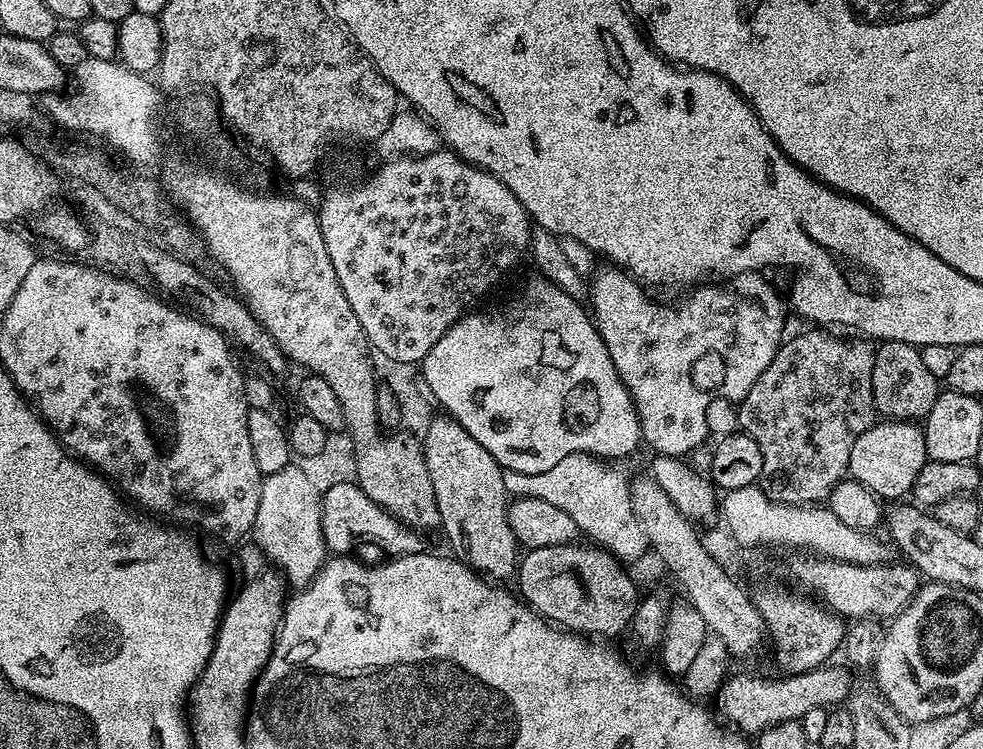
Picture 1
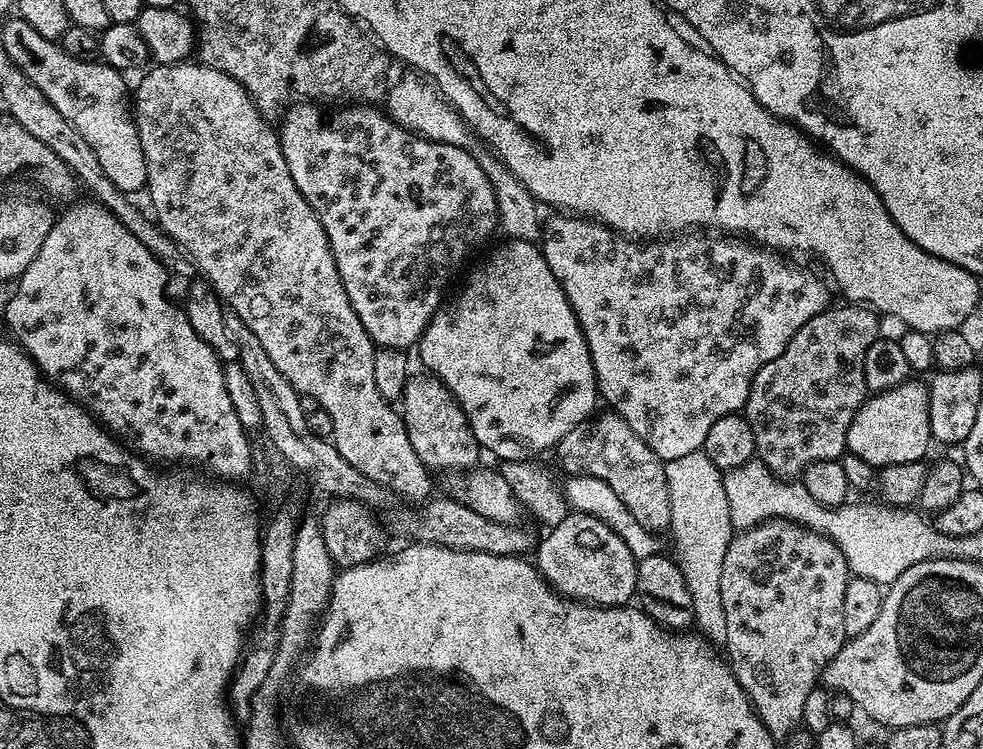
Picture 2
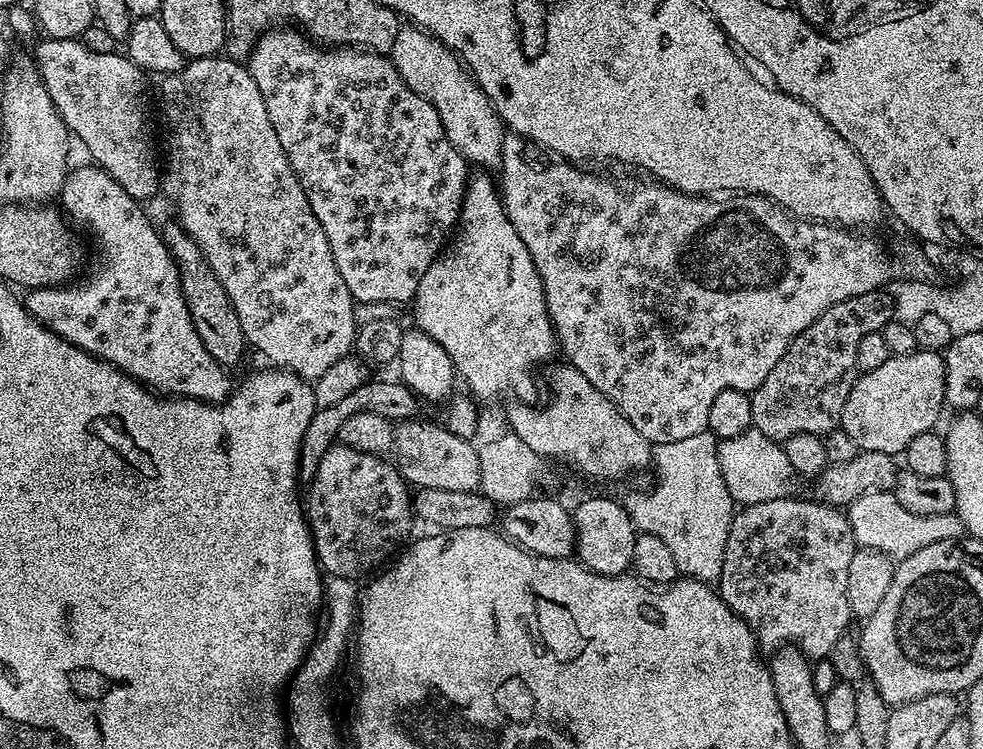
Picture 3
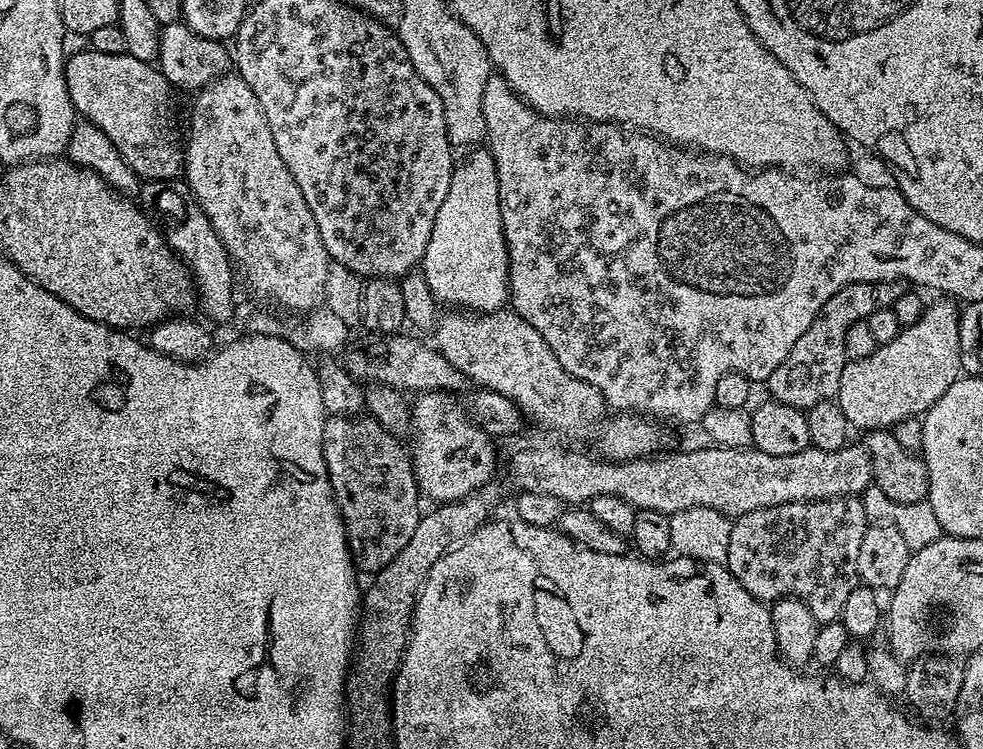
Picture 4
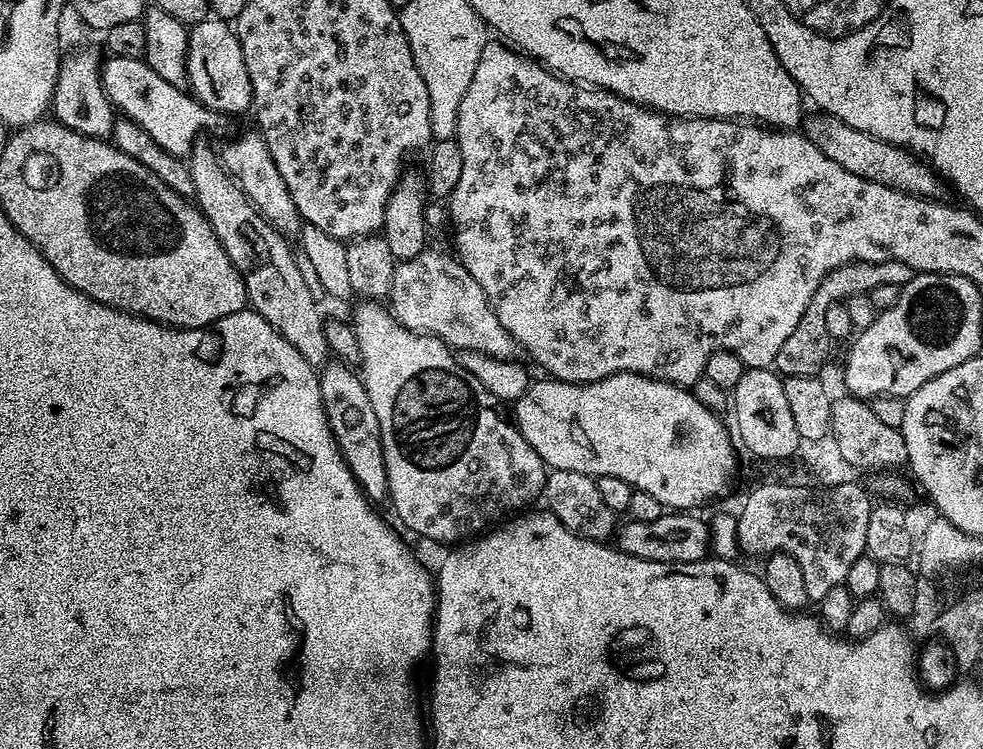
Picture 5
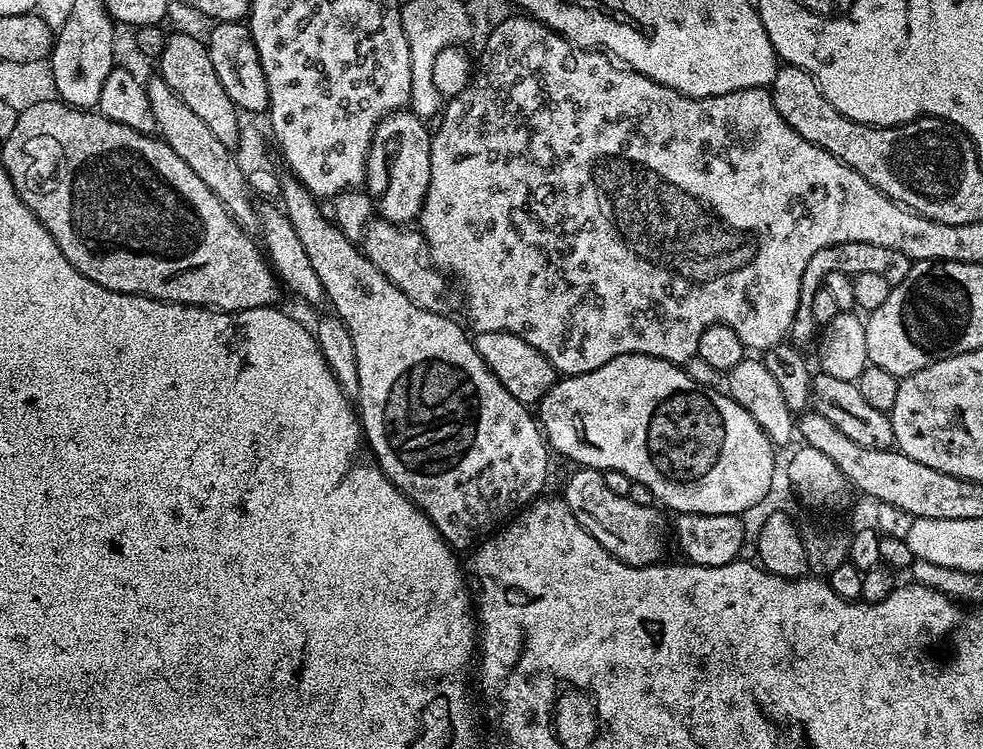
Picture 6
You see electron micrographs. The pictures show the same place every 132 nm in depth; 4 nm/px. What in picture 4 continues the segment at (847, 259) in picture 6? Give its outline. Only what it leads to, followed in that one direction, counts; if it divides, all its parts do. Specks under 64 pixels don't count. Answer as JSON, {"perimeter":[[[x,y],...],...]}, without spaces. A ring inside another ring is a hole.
{"perimeter":[[[887,280],[881,284],[867,284],[858,282],[850,286],[842,286],[822,310],[818,310],[818,318],[810,322],[806,334],[794,342],[790,354],[778,365],[778,370],[770,374],[766,382],[769,394],[773,401],[801,410],[812,408],[823,400],[836,400],[836,395],[842,382],[842,370],[848,365],[849,358],[846,354],[846,330],[854,326],[854,322],[867,320],[874,310],[891,308],[902,294],[910,291],[906,280]]]}

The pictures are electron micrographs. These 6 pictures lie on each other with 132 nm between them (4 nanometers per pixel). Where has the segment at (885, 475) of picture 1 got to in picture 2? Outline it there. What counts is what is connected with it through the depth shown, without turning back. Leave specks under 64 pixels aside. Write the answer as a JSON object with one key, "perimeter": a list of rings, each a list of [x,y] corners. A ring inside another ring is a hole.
{"perimeter":[[[909,378],[890,390],[869,395],[858,410],[858,414],[854,414],[854,422],[850,422],[850,430],[846,434],[847,451],[854,453],[858,458],[862,458],[862,462],[866,462],[873,470],[894,466],[902,462],[924,460],[927,457],[928,447],[933,447],[928,385],[924,382],[919,384],[915,379]]]}

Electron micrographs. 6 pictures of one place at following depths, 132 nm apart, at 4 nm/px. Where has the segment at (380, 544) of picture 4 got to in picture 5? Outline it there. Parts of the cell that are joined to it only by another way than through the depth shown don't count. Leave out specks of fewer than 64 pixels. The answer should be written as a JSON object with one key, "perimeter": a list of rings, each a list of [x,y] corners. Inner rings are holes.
{"perimeter":[[[333,359],[319,369],[318,375],[324,413],[348,469],[354,474],[365,496],[374,502],[384,500],[388,493],[388,479],[381,446],[381,431],[378,430],[378,418],[374,415],[370,394],[366,394],[366,386],[359,371],[353,365]]]}

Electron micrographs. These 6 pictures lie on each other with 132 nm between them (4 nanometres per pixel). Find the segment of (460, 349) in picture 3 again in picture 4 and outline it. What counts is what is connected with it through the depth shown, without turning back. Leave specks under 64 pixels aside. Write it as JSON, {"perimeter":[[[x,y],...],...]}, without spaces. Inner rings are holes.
{"perimeter":[[[476,146],[464,161],[452,170],[450,190],[434,214],[433,229],[426,242],[426,254],[422,261],[422,271],[430,286],[432,296],[444,306],[455,306],[460,310],[471,310],[476,314],[501,311],[509,303],[508,290],[508,247],[504,241],[504,230],[500,219],[500,187],[496,177],[496,163],[487,147]]]}

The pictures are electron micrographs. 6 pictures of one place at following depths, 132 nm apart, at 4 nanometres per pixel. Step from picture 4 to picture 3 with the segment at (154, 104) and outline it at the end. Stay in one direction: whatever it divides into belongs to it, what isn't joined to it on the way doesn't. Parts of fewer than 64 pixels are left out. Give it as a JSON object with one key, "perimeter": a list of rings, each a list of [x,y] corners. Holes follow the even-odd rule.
{"perimeter":[[[41,39],[36,48],[34,63],[40,72],[42,82],[46,86],[46,94],[54,102],[58,114],[66,122],[69,133],[84,143],[97,168],[106,170],[130,198],[147,202],[152,195],[159,193],[162,188],[162,168],[158,163],[158,148],[152,145],[152,136],[148,133],[148,116],[144,113],[144,79],[143,68],[129,60],[127,55],[119,51],[110,54],[94,54],[94,50],[86,50],[79,39],[53,40]]]}

